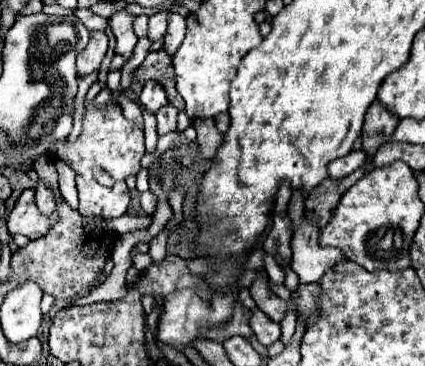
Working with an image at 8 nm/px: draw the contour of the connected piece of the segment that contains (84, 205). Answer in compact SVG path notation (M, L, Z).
M90 105L82 121L80 137L68 145L66 139L52 147L56 155L68 159L76 171L76 185L82 215L104 215L106 219L122 217L128 209L130 193L126 177L140 171L140 159L144 157L144 133L130 123L118 105Z

